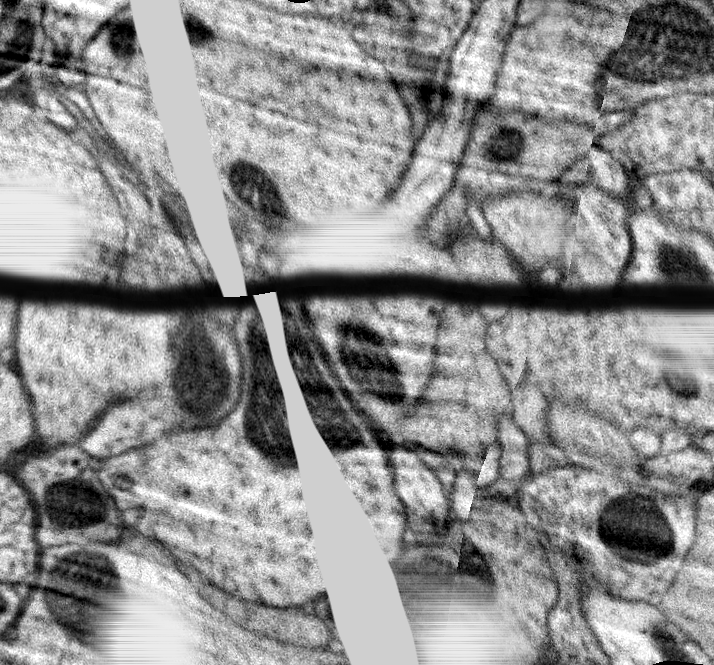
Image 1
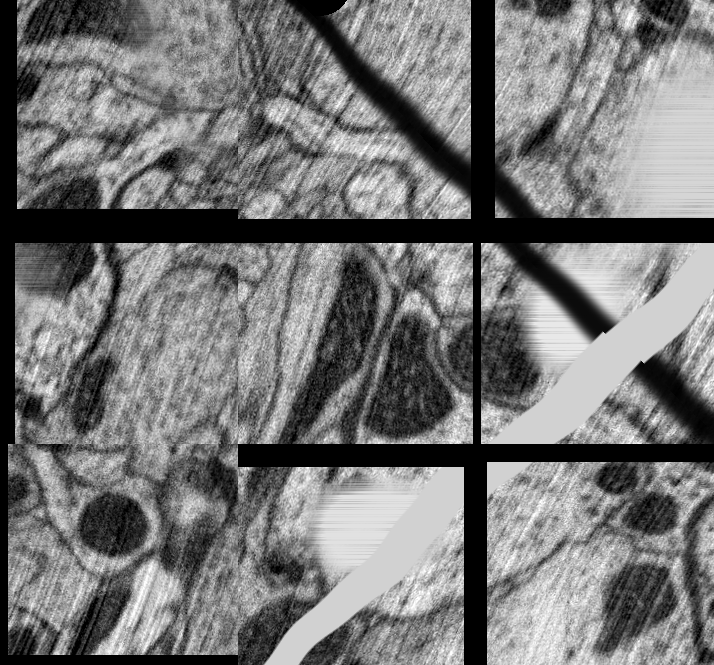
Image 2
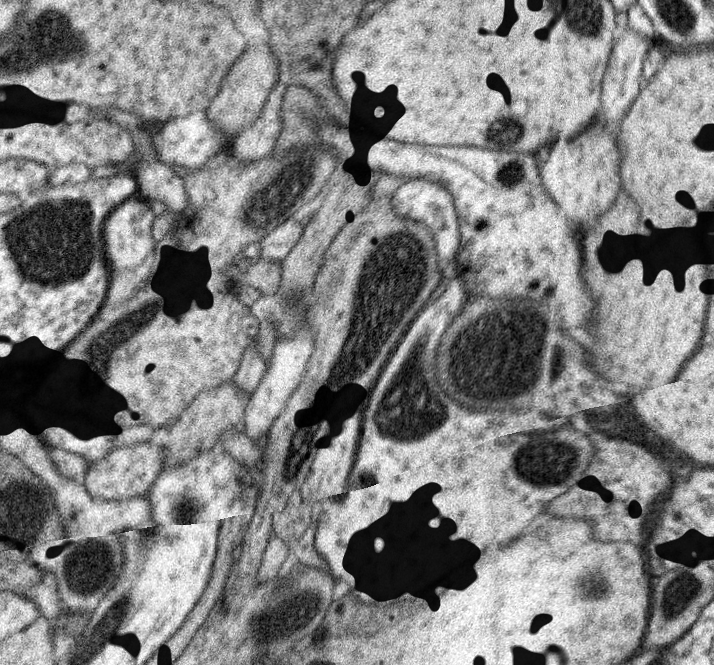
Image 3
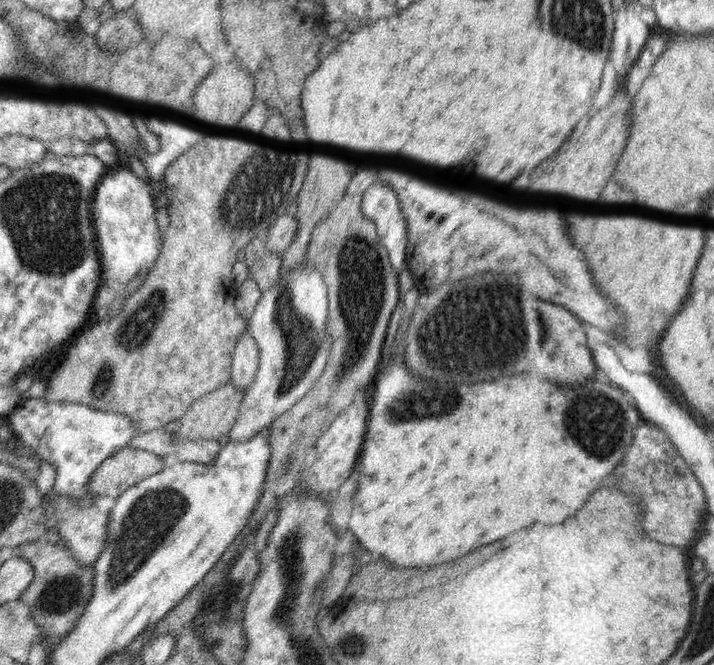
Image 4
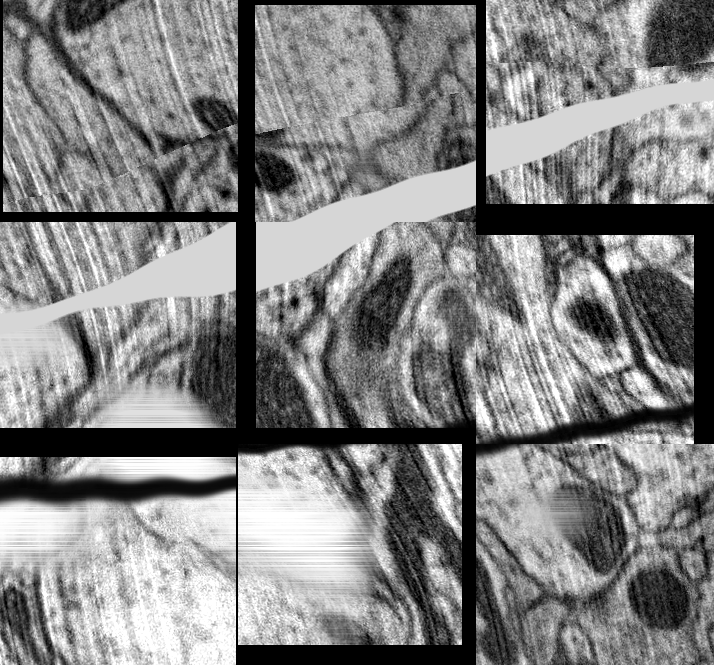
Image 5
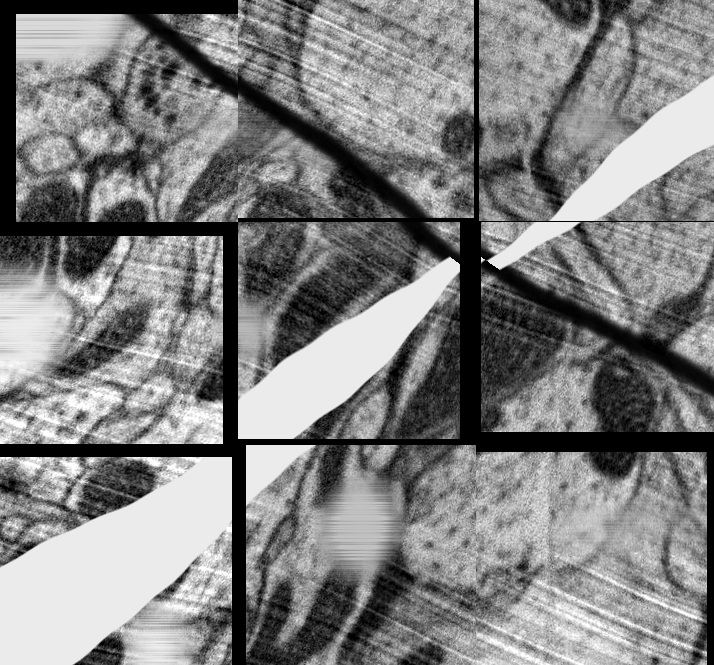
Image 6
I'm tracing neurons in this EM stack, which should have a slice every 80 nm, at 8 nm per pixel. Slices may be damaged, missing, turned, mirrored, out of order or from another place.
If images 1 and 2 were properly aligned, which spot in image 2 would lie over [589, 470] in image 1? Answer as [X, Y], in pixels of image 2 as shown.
[158, 479]

